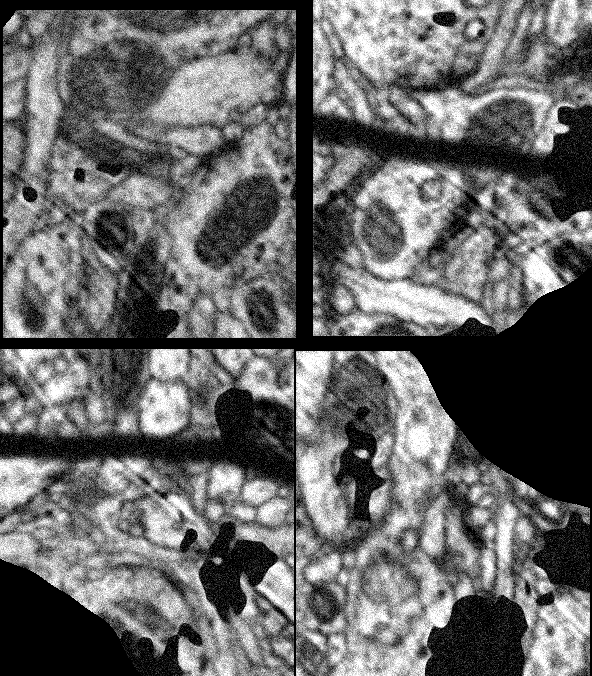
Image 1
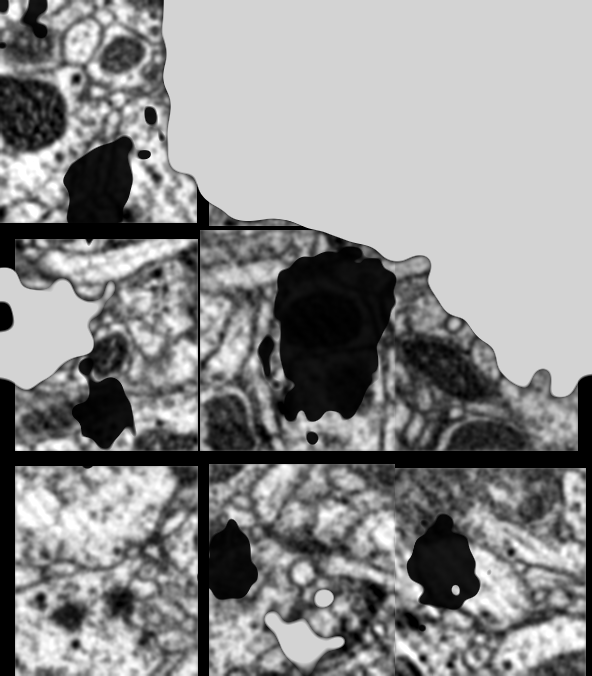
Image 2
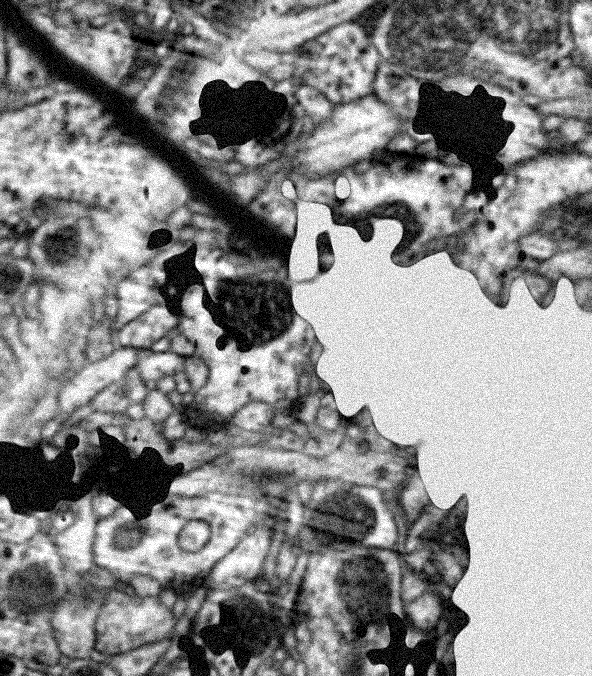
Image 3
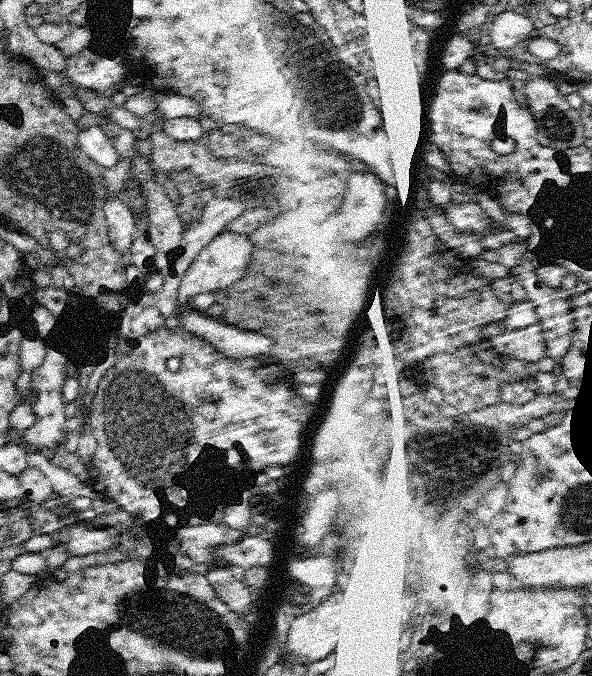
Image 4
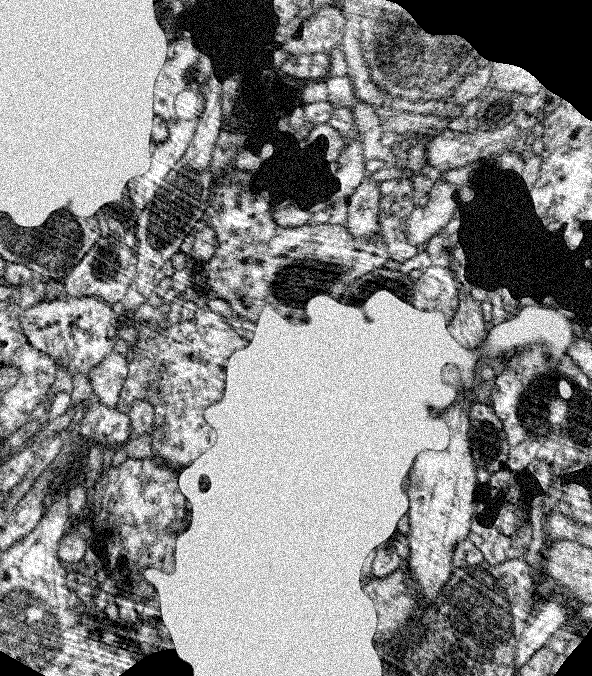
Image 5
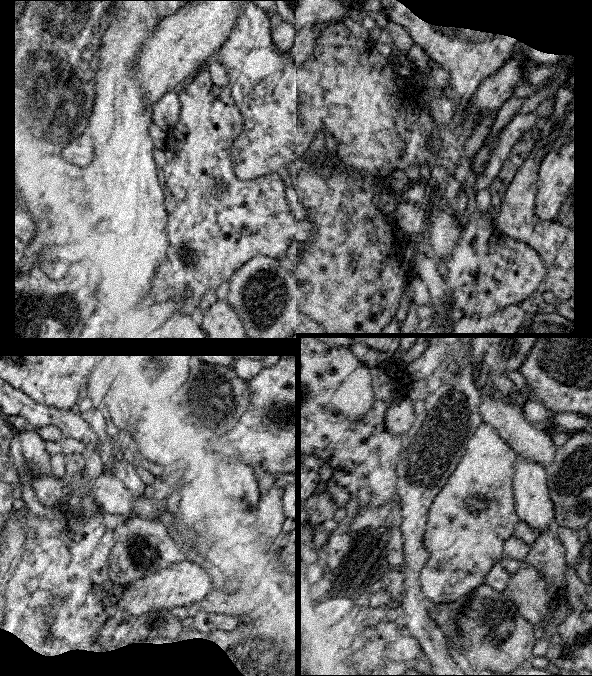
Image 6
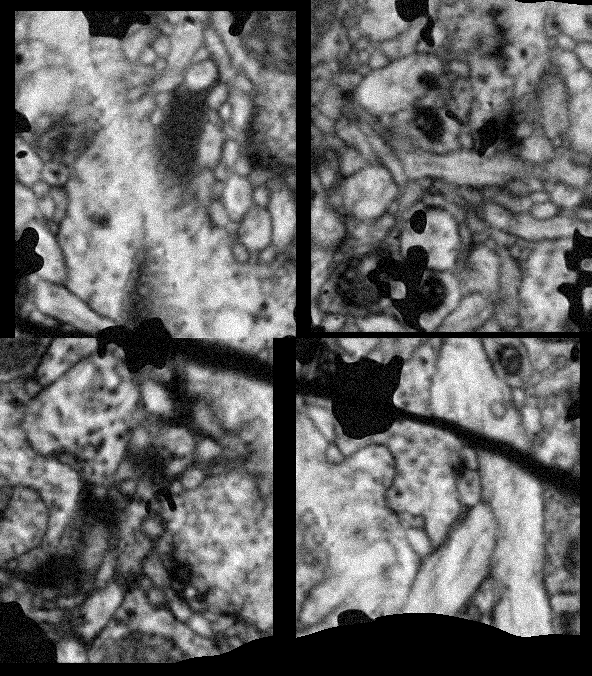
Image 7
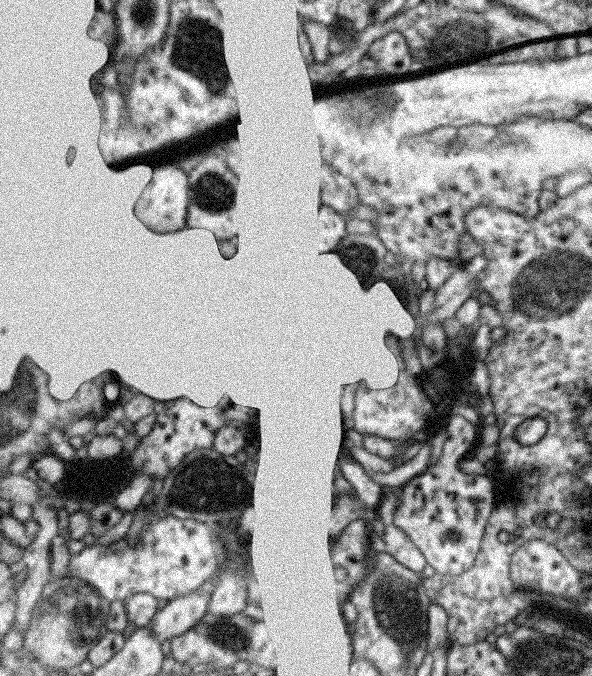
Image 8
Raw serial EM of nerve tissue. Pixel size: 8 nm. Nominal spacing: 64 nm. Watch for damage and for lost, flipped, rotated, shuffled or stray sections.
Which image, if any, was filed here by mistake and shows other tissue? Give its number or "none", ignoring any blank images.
4

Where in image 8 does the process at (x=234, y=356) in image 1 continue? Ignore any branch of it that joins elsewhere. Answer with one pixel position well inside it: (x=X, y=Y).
(x=329, y=227)

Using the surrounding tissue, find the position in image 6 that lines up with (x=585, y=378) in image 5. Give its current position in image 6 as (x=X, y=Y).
(x=8, y=378)

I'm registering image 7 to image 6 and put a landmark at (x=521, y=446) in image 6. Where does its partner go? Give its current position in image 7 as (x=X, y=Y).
(x=74, y=303)

